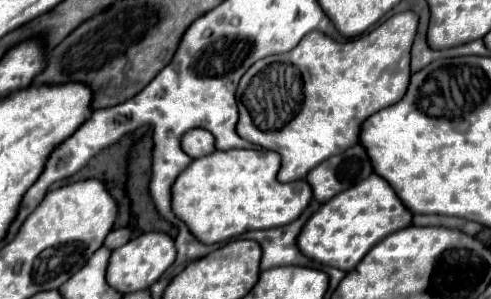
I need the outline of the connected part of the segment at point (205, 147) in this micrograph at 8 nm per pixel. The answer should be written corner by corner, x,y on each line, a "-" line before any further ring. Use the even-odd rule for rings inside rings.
193,129
193,131
187,131
181,139
181,147
183,151
193,157
193,159
199,159
199,157
205,157
205,155
211,155
215,151
215,137
211,131
205,131
205,129

